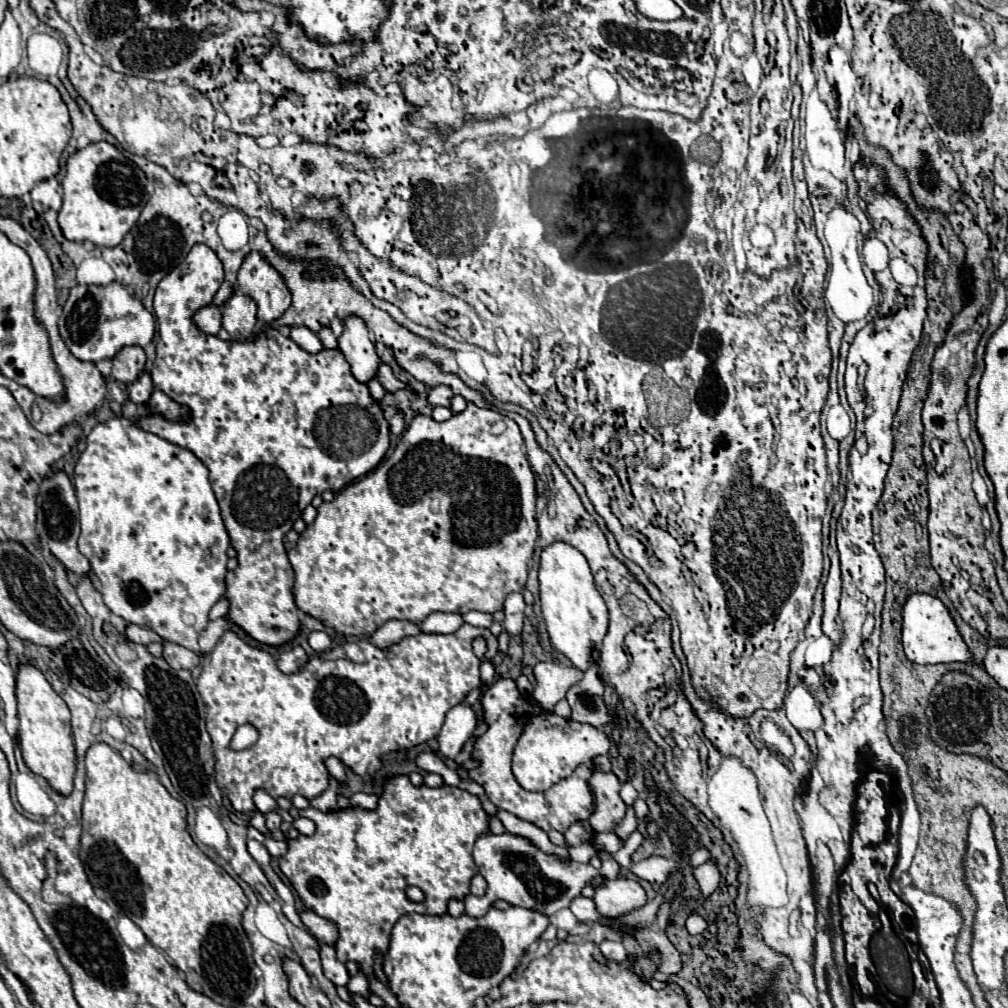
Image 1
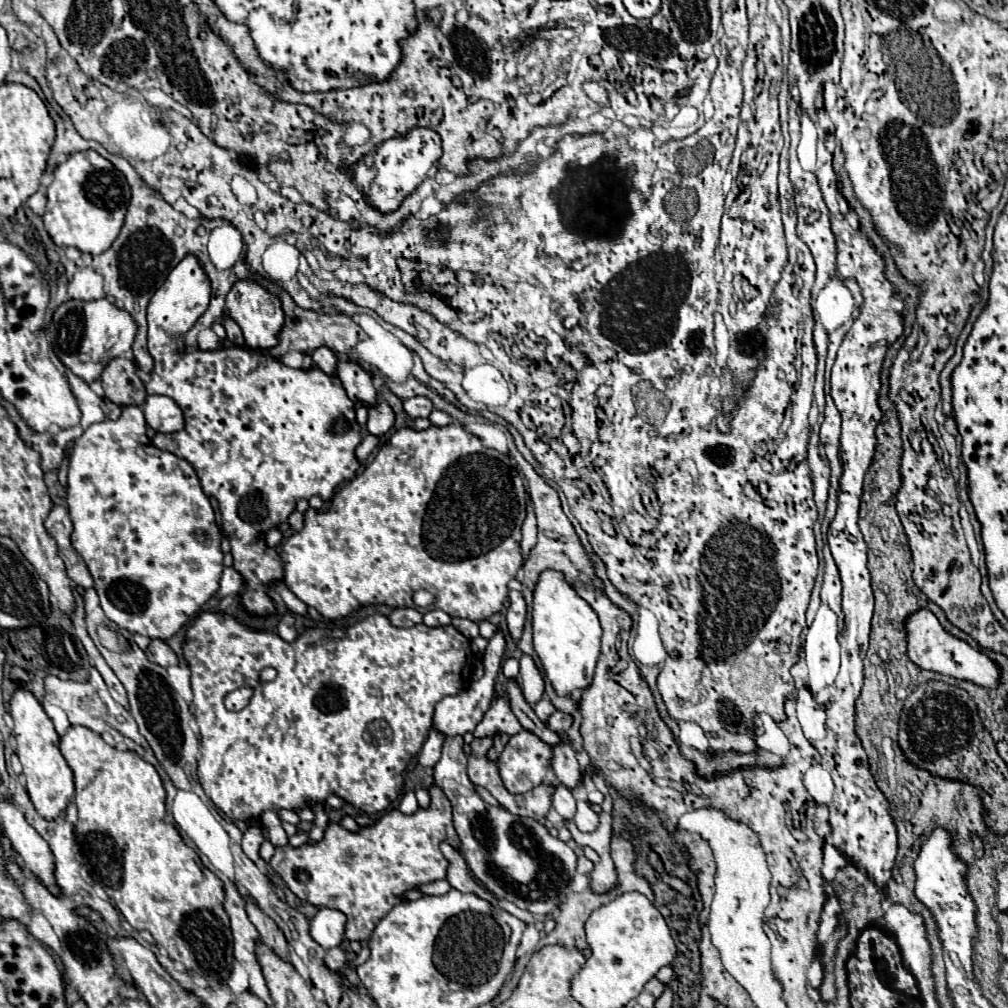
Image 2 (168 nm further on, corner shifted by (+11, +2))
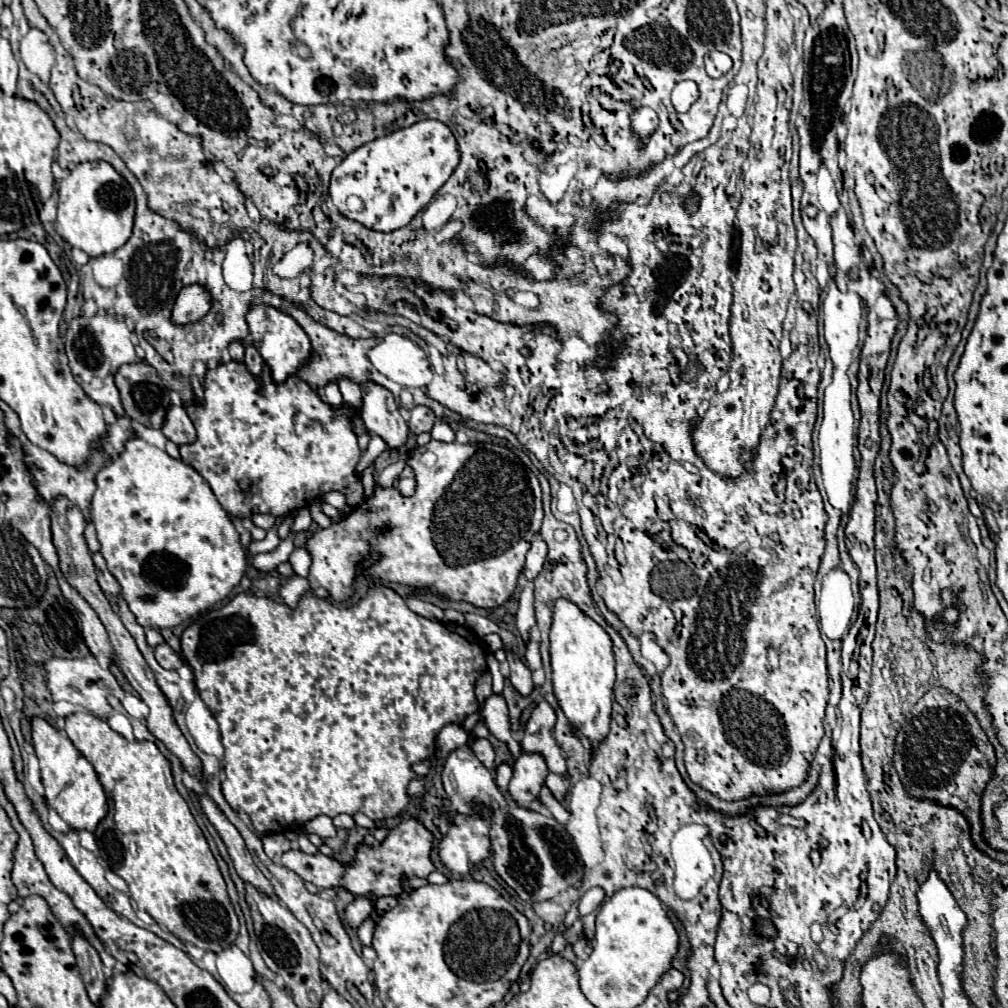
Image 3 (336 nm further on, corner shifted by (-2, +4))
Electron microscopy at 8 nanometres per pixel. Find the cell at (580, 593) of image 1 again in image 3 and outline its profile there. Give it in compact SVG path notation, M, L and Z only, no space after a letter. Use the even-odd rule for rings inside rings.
M558 599L554 603L554 621L550 629L552 683L558 705L562 707L572 733L582 739L586 749L594 753L610 731L612 689L614 689L614 655L608 633L588 619L572 601Z

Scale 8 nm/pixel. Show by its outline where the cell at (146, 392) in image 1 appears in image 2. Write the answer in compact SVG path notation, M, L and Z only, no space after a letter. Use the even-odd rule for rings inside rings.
M123 405L123 415L117 421L95 423L75 441L67 475L67 509L73 521L71 545L87 563L101 609L115 625L167 641L219 589L223 553L211 501L203 493L191 463L157 449L147 439L141 407Z

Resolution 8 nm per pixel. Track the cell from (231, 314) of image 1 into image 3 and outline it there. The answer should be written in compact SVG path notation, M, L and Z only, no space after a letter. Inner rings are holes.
M246 343L244 365L248 367L248 371L250 371L256 379L260 379L260 375L262 375L262 359L260 359L260 353L256 351L256 347L252 347L252 343Z

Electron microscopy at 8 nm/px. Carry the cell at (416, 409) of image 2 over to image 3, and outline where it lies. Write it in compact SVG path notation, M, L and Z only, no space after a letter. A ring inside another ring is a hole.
M414 407L410 411L410 421L408 421L408 427L414 435L420 435L420 433L428 433L436 421L434 413L428 409L428 407Z

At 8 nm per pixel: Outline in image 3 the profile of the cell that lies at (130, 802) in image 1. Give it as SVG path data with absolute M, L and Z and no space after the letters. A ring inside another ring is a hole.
M72 713L72 715L68 715L68 717L64 719L64 731L66 731L68 739L74 743L74 747L92 763L92 767L94 767L94 771L96 771L96 775L98 775L98 779L100 779L100 783L102 783L102 787L104 787L104 791L106 791L110 811L108 811L108 815L104 817L104 821L100 823L100 827L94 831L96 841L98 841L98 849L100 849L98 855L114 869L116 875L120 875L120 877L130 885L132 899L134 899L136 907L142 909L142 911L146 911L146 913L150 913L150 915L154 917L154 921L156 921L160 927L166 927L172 935L178 935L180 941L184 941L184 943L190 941L190 943L194 943L194 945L198 945L198 947L202 947L202 949L214 951L214 953L220 951L220 949L224 949L224 947L230 947L230 945L234 943L236 935L238 935L238 917L236 917L236 913L234 913L234 909L232 909L232 905L230 905L230 899L228 899L228 893L226 893L226 883L224 883L224 879L222 879L222 875L220 875L220 869L218 869L218 865L216 865L216 859L214 859L214 855L212 855L212 851L210 851L210 847L208 847L208 843L206 843L206 839L204 839L204 833L202 833L202 829L198 827L198 823L194 821L194 817L192 817L192 813L190 813L190 809L188 809L188 805L186 805L186 801L182 799L182 795L180 795L180 793L176 791L176 787L174 787L172 771L170 771L168 759L158 751L158 747L156 747L152 741L132 741L132 743L128 743L122 735L118 735L116 731L112 731L104 719L100 719L100 717L92 715L92 713Z

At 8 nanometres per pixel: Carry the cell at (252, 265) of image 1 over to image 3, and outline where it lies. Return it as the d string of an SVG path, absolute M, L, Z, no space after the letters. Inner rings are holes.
M256 305L256 307L252 307L252 311L248 311L248 325L250 325L252 345L260 351L264 363L270 369L274 383L278 383L278 385L284 383L288 377L296 375L298 369L310 361L310 357L312 357L310 339L304 333L304 329L290 315L276 311L272 307Z

